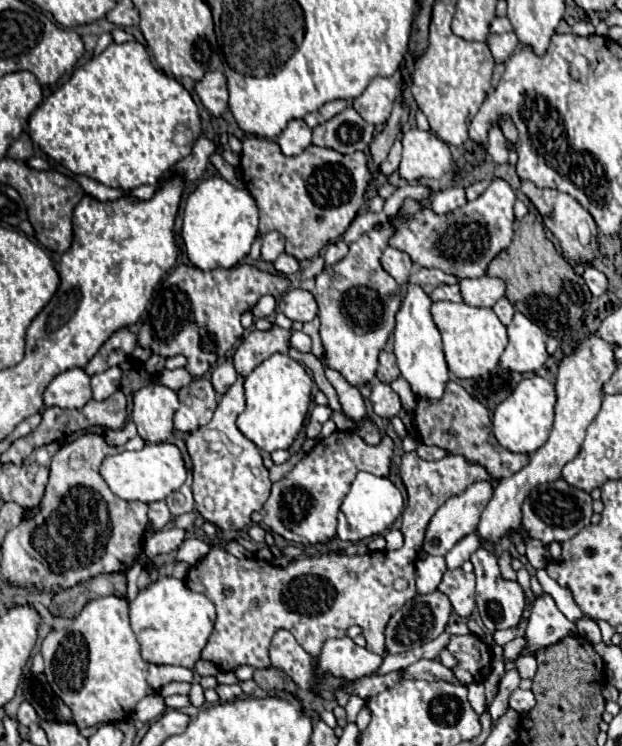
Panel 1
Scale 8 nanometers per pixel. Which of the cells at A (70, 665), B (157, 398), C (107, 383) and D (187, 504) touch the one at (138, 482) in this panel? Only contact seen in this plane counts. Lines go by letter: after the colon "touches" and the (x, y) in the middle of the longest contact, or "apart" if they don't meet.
A: apart
B: touches (158, 442)
C: apart
D: touches (180, 485)

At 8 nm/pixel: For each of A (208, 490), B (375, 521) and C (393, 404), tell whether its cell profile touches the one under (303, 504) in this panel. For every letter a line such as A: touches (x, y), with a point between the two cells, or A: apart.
A: touches (267, 498)
B: touches (348, 491)
C: apart

